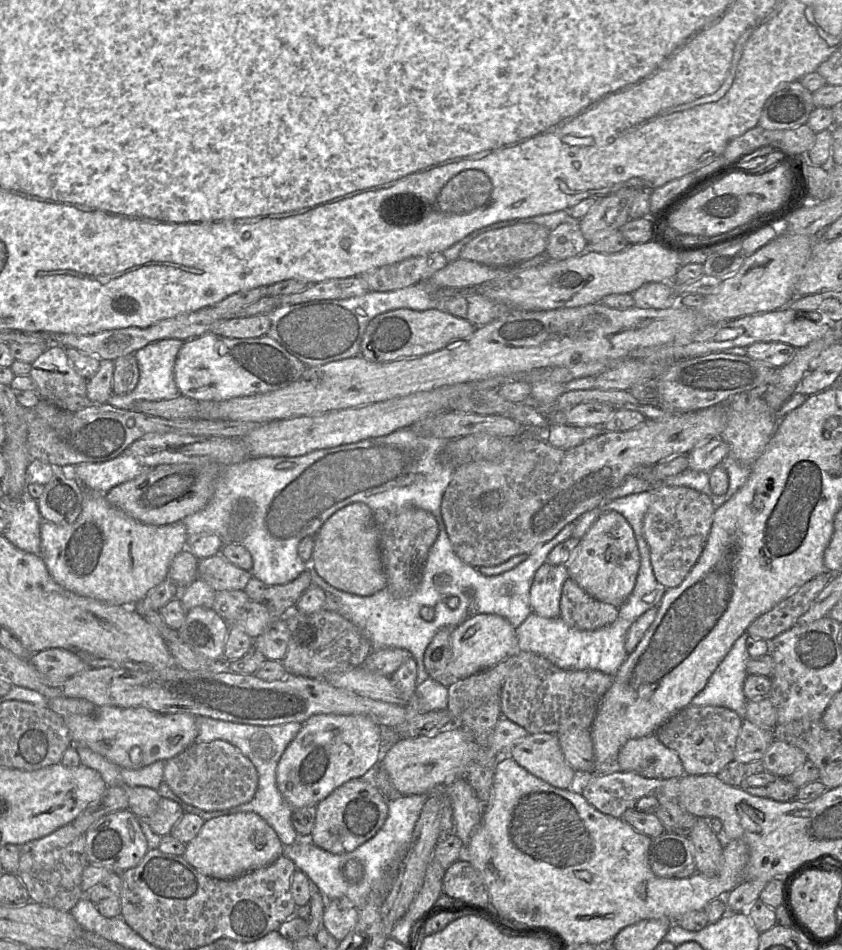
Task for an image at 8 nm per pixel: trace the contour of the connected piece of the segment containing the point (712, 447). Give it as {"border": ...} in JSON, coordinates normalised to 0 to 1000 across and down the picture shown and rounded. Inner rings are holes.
{"border":[[[855,461],[843,462],[817,477],[817,494],[843,497],[857,489],[866,477],[867,472],[861,464]]]}

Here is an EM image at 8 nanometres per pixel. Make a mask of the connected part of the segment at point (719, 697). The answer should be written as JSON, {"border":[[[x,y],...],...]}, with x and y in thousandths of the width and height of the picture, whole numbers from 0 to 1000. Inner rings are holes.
{"border":[[[885,664],[872,677],[862,692],[842,714],[838,722],[822,736],[824,743],[856,743],[873,748],[882,757],[887,736],[884,718],[891,693],[886,683],[888,666]]]}

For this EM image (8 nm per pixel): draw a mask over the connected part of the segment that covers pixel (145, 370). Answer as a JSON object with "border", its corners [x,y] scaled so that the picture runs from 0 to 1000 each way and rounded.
{"border":[[[195,357],[163,368],[159,372],[165,386],[163,406],[157,413],[148,416],[134,414],[127,424],[141,431],[158,432],[160,424],[164,422],[203,421],[211,418],[214,412],[207,399],[207,384],[217,361],[219,359],[213,357]]]}

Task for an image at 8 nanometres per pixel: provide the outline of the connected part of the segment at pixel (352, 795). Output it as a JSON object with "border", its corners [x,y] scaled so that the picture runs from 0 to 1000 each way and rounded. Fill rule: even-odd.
{"border":[[[437,819],[417,820],[375,847],[375,862],[367,881],[372,888],[395,899],[417,897],[442,882],[461,858],[461,842]]]}

